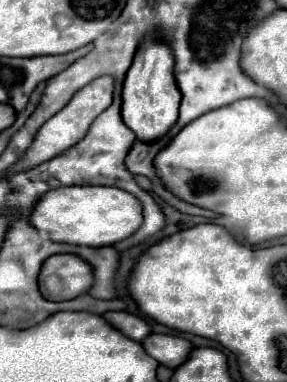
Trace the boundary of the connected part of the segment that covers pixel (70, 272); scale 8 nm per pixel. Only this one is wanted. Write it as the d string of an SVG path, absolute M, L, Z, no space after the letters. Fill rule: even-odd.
M52 255L40 269L38 287L48 301L68 301L88 293L92 269L76 255Z

